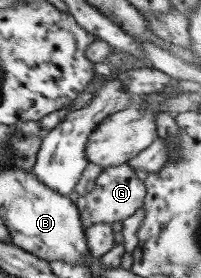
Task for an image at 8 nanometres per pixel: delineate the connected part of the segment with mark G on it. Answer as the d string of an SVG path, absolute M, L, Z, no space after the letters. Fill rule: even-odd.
M119 165L114 167L105 167L95 180L92 192L79 196L75 205L79 215L81 215L81 225L83 232L87 227L95 223L109 223L129 218L137 208L143 206L146 195L146 187L144 182L139 180L136 172L128 165Z

